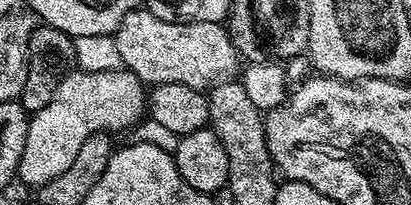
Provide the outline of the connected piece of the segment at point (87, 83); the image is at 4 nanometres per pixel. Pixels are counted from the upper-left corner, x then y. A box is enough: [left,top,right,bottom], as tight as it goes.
[17,69,147,188]

